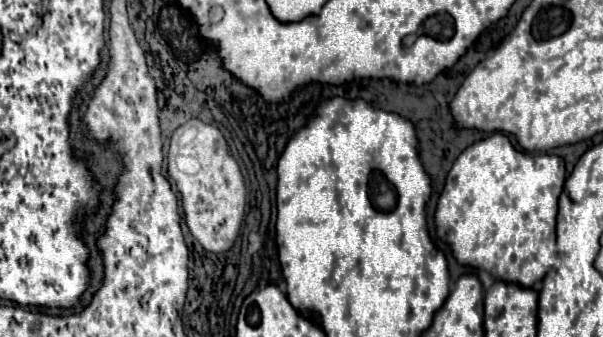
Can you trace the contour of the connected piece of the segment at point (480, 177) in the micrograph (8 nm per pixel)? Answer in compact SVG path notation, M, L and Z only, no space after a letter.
M492 133L466 147L454 161L446 177L446 187L438 199L434 217L436 233L442 241L450 243L458 263L486 269L494 279L532 287L556 263L556 215L564 179L566 169L562 157L522 153L512 145L508 135Z

